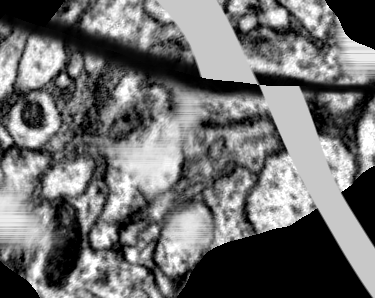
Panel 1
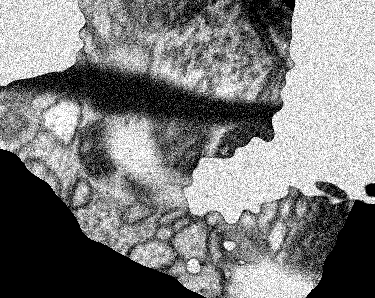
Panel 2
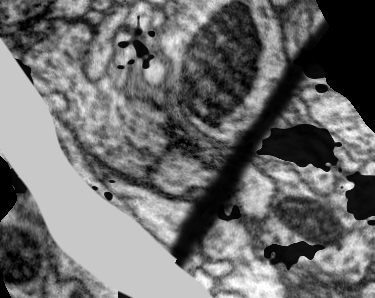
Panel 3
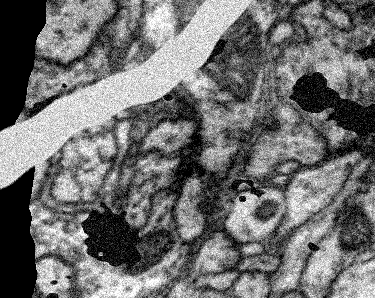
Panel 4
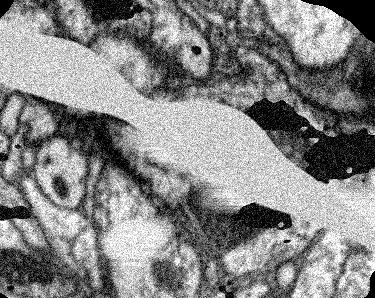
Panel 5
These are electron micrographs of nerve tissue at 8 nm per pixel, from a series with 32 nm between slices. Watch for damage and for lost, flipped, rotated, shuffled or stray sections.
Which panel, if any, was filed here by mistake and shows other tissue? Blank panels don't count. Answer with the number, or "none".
2

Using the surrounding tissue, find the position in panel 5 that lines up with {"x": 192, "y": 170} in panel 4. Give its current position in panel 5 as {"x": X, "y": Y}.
{"x": 150, "y": 81}

